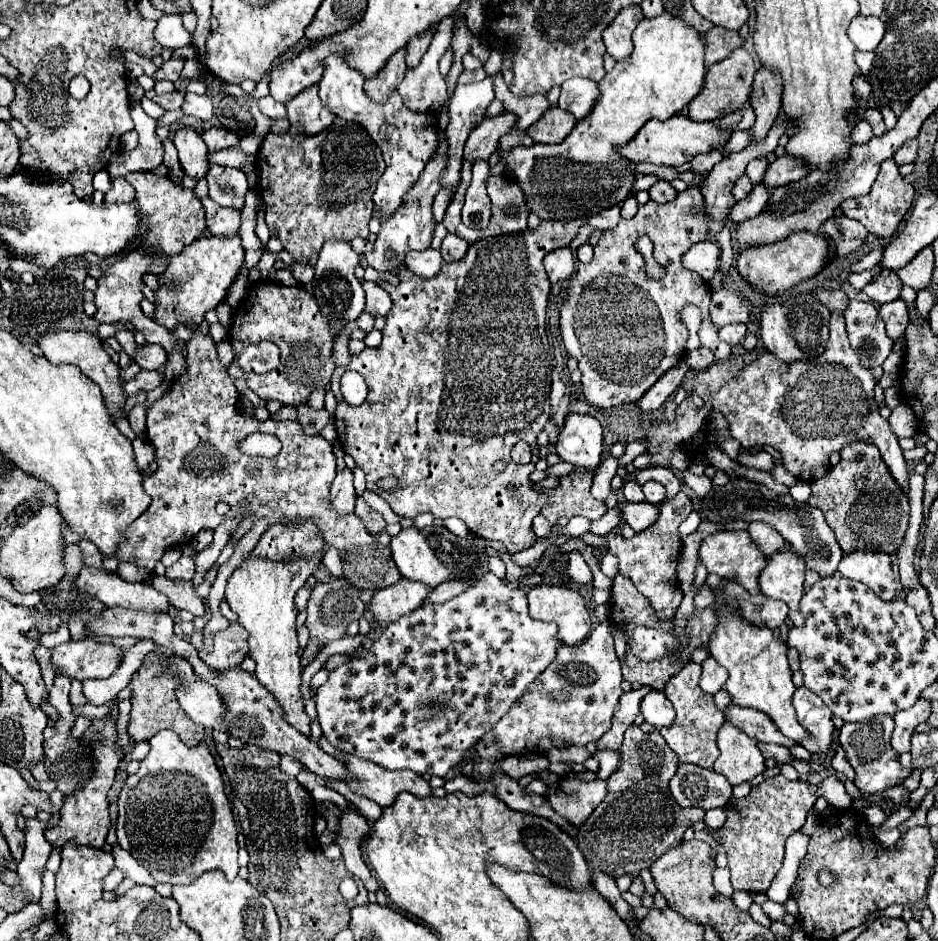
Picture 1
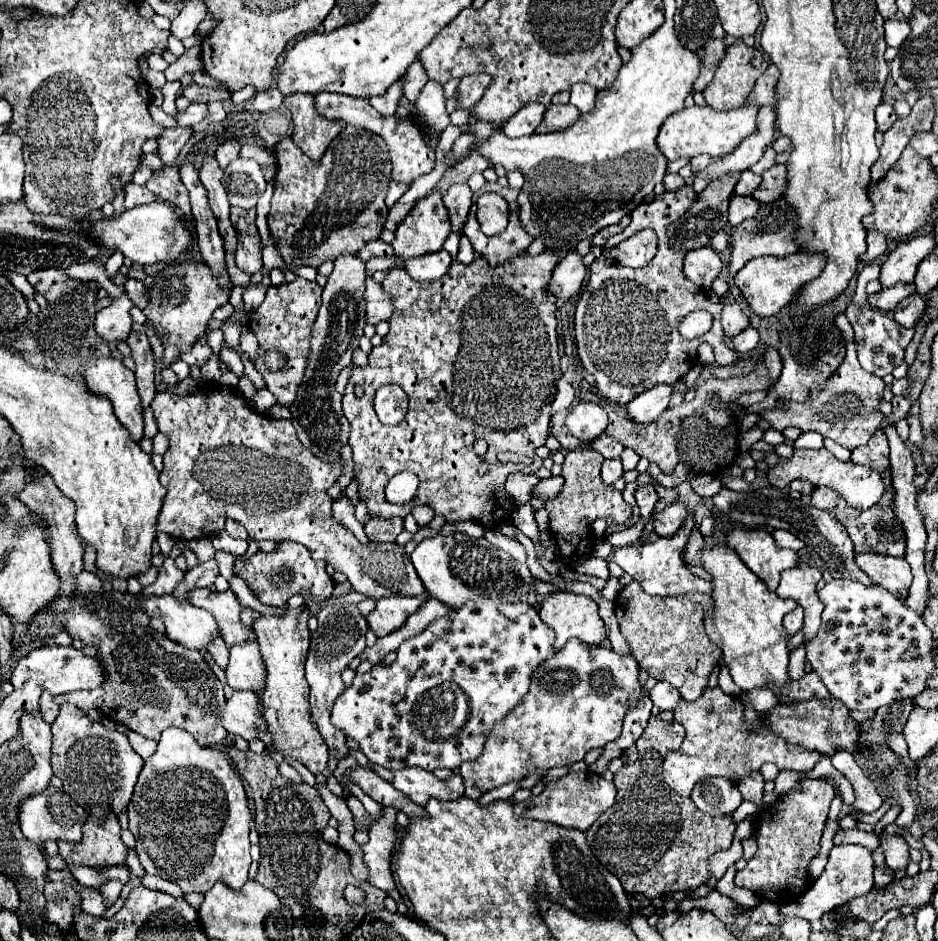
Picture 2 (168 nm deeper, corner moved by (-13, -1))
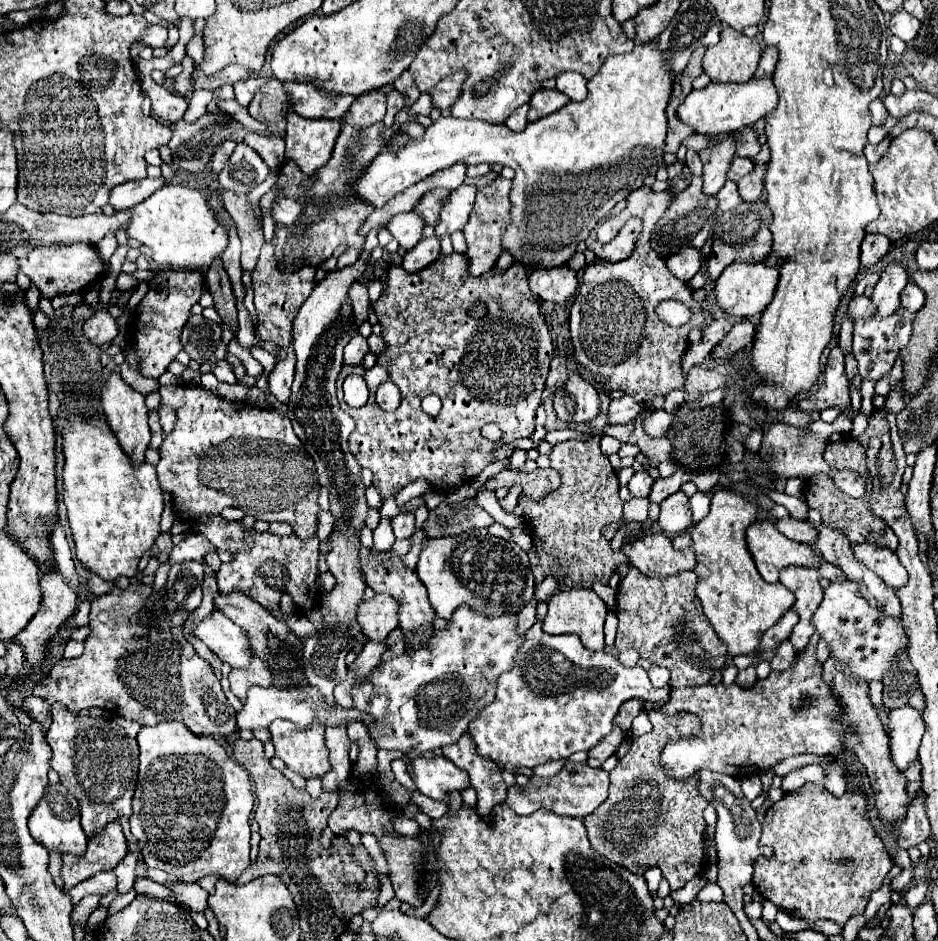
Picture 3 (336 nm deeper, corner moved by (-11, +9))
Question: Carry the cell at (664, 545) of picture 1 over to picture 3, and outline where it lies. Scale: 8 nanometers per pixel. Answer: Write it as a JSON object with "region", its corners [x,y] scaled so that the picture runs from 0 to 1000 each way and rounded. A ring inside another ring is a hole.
{"region":[[[710,567],[678,572],[665,580],[665,589],[672,593],[674,601],[695,614],[712,614],[721,608],[738,606],[742,601],[740,584],[719,584]]]}

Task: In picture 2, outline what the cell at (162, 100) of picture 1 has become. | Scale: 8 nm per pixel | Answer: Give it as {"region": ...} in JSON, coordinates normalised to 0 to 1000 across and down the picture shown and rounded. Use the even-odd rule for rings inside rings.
{"region":[[[205,89],[200,94],[196,94],[194,98],[203,108],[228,108],[228,106],[241,106],[245,104],[247,98],[241,98],[241,96],[230,96],[230,94],[220,94],[220,91],[211,91],[211,89]]]}

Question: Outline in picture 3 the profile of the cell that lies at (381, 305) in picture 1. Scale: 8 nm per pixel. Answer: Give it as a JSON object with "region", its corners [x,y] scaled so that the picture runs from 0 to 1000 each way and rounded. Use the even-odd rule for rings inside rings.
{"region":[[[377,300],[371,308],[371,317],[373,317],[373,323],[375,323],[377,342],[384,346],[388,340],[392,340],[392,327],[394,327],[392,304],[388,300]]]}

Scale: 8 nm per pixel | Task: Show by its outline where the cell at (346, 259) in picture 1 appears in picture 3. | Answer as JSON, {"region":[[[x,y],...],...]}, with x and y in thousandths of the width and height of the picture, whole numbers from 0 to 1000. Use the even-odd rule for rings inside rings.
{"region":[[[384,274],[375,283],[369,283],[360,289],[350,289],[350,293],[335,304],[333,312],[313,338],[311,357],[316,374],[316,402],[307,427],[307,444],[311,446],[313,459],[335,489],[341,516],[350,519],[356,561],[371,561],[371,565],[380,567],[384,567],[384,563],[390,559],[390,516],[384,508],[384,493],[371,478],[371,463],[377,457],[377,446],[362,434],[358,425],[358,402],[365,391],[367,368],[382,353],[380,344],[375,344],[371,306],[387,292],[391,279]]]}

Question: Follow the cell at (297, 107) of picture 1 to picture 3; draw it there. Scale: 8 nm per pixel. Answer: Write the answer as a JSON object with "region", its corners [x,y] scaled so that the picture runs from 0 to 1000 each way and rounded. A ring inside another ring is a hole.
{"region":[[[307,119],[305,130],[305,170],[311,170],[324,185],[333,187],[352,170],[362,130],[345,125],[324,128],[316,119]]]}

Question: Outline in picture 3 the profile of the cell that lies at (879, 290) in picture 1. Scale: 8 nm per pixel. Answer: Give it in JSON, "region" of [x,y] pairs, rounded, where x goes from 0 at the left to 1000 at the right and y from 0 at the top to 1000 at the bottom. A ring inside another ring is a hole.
{"region":[[[910,315],[904,323],[904,336],[908,340],[915,340],[915,338],[921,338],[921,336],[930,336],[934,332],[934,325],[930,323],[928,317],[923,315]]]}

